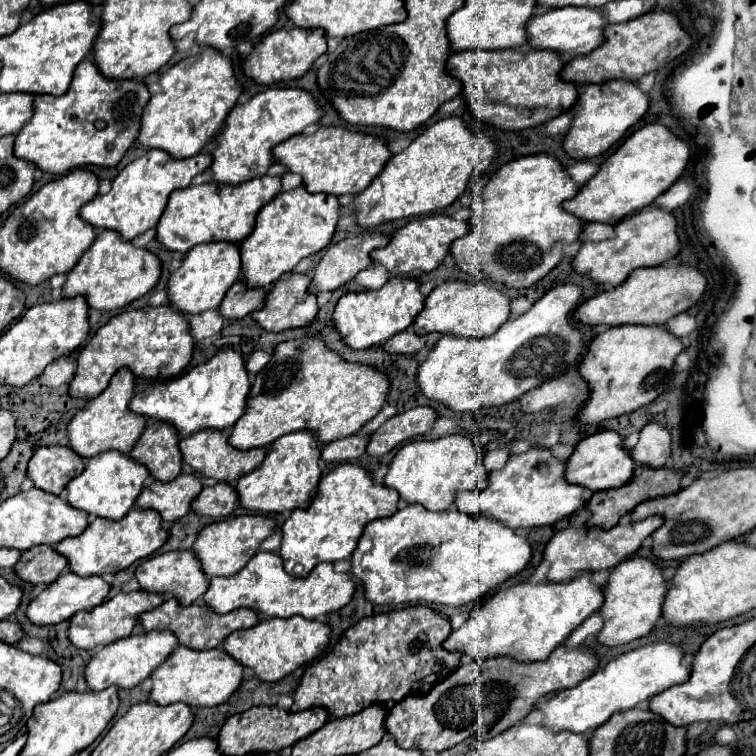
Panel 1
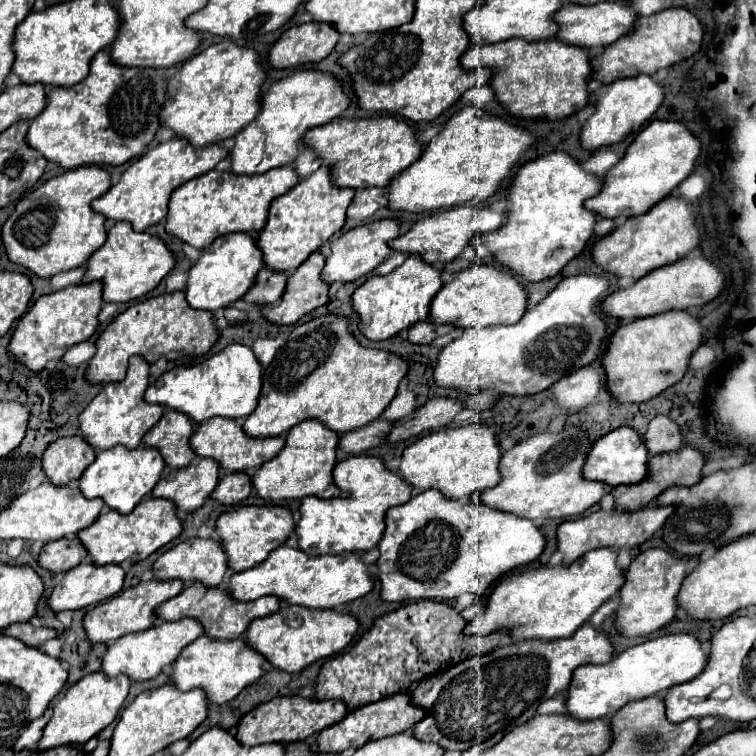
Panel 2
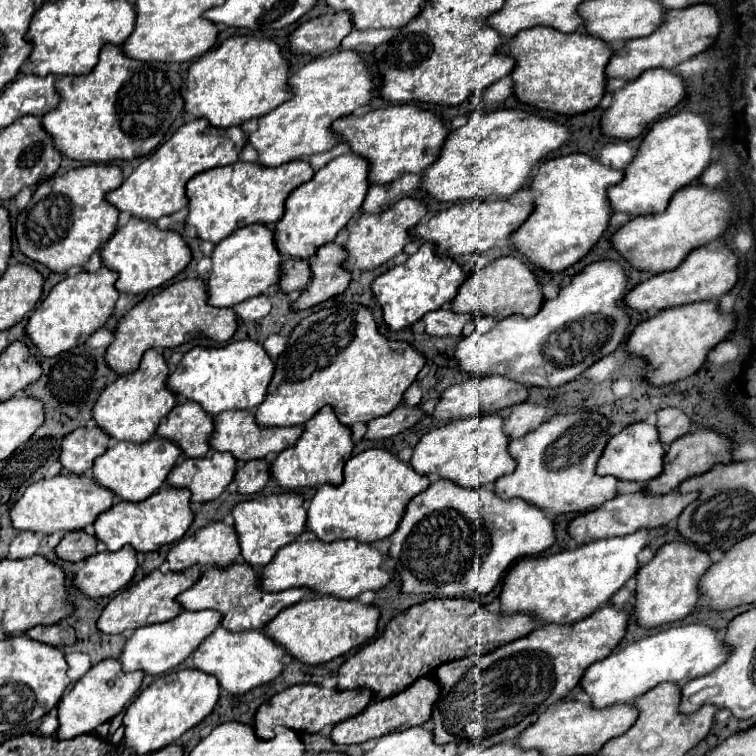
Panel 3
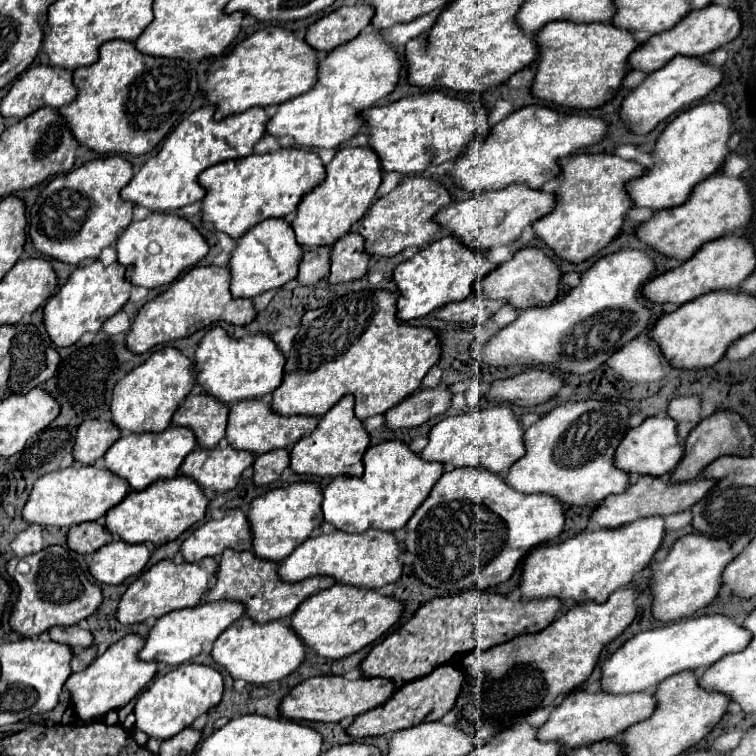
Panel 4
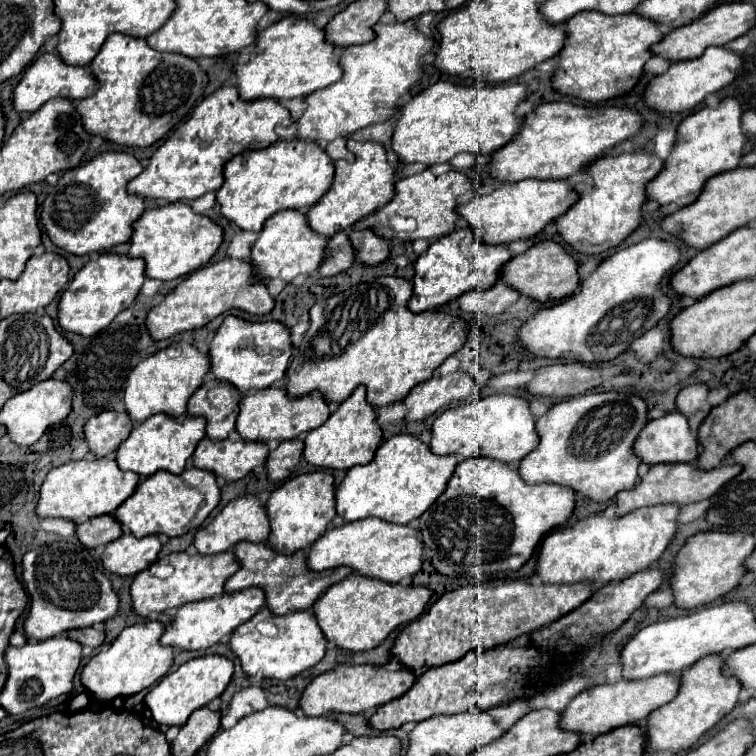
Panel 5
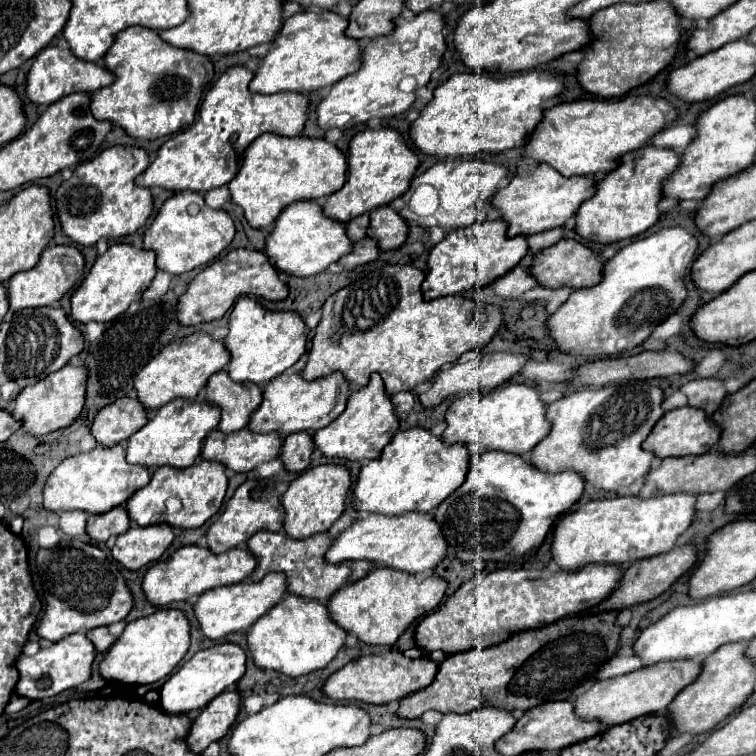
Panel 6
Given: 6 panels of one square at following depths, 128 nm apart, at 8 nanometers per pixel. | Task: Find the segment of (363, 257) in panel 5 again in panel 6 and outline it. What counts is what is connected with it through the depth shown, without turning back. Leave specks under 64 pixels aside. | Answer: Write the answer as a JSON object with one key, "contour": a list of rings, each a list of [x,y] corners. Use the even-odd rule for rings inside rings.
{"contour":[[[380,206],[370,214],[372,222],[368,228],[368,236],[378,240],[380,250],[398,248],[408,238],[408,224],[400,220],[400,214],[392,206]]]}

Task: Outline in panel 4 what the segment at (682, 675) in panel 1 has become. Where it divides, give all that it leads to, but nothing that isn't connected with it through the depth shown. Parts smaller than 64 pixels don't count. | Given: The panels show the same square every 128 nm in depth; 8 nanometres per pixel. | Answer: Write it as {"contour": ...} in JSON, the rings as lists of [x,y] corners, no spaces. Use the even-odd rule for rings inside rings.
{"contour":[[[706,614],[666,626],[646,630],[626,640],[624,646],[610,656],[602,666],[602,688],[606,692],[640,692],[656,688],[662,680],[682,670],[704,670],[718,662],[722,656],[744,650],[752,640],[742,624],[726,614]]]}

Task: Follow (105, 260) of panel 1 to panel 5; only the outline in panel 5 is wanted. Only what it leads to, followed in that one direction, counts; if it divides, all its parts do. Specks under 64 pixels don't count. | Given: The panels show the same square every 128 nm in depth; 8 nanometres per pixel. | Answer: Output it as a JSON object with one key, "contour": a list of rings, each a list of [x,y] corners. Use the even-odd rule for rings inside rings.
{"contour":[[[186,202],[166,204],[156,210],[146,210],[136,222],[130,252],[128,256],[138,256],[146,260],[146,276],[158,280],[176,280],[186,276],[204,264],[216,254],[224,240],[224,230],[212,218],[196,214]]]}

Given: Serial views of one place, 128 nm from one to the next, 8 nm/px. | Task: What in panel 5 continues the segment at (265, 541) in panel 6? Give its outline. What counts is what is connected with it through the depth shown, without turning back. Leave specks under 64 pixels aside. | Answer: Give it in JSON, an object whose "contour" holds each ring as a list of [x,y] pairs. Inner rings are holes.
{"contour":[[[242,540],[240,544],[234,546],[234,556],[240,562],[240,570],[232,576],[232,580],[226,582],[224,590],[226,592],[236,592],[236,590],[244,590],[250,586],[260,586],[266,592],[266,606],[274,612],[274,614],[288,614],[288,612],[296,612],[296,610],[310,610],[314,606],[314,602],[336,582],[342,582],[344,578],[352,576],[352,568],[348,566],[340,566],[334,570],[322,570],[322,572],[314,572],[306,566],[306,552],[304,550],[296,550],[292,554],[282,554],[278,550],[274,550],[268,542],[260,542],[260,544],[252,544],[248,540]]]}

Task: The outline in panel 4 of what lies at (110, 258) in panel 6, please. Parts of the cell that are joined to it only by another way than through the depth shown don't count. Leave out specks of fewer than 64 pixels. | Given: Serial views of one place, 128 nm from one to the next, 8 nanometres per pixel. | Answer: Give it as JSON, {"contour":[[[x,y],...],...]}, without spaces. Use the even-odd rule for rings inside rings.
{"contour":[[[100,260],[76,268],[68,282],[44,306],[44,324],[50,340],[56,346],[72,346],[82,338],[82,334],[98,332],[102,324],[122,310],[130,298],[132,284],[126,278],[126,272],[128,270],[118,262],[104,266]]]}

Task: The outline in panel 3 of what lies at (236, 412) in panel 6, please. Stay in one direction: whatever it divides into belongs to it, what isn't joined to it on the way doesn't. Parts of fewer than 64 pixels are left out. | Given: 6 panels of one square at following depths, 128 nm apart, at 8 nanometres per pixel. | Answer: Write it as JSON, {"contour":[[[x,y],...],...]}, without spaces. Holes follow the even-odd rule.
{"contour":[[[178,404],[158,426],[156,434],[176,442],[188,458],[202,458],[210,452],[214,416],[204,416],[198,404]]]}

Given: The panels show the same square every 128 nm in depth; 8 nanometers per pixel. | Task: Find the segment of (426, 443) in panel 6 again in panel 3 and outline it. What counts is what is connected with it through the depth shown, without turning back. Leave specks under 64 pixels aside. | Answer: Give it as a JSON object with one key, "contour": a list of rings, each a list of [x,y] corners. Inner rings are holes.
{"contour":[[[384,448],[364,450],[346,462],[344,482],[340,486],[324,484],[318,488],[308,506],[308,530],[326,542],[344,538],[360,542],[382,540],[396,532],[396,524],[400,524],[400,516],[404,514],[404,504],[408,504],[412,496],[424,492],[428,484],[428,476],[412,472],[412,468],[408,468],[408,464],[398,460],[392,452]]]}

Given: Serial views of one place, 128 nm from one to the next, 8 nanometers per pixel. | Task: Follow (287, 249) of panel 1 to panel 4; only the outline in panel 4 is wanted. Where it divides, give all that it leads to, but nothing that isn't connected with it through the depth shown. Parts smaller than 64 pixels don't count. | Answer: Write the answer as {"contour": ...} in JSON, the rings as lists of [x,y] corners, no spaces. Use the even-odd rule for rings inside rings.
{"contour":[[[368,146],[340,148],[334,160],[326,166],[326,180],[320,184],[320,188],[308,192],[308,196],[304,196],[302,202],[298,204],[298,214],[292,220],[298,244],[302,244],[304,248],[324,246],[334,244],[334,240],[348,234],[350,226],[358,222],[364,216],[364,212],[368,212],[368,208],[374,204],[380,178],[382,178],[380,160],[376,152],[372,152],[372,148]]]}

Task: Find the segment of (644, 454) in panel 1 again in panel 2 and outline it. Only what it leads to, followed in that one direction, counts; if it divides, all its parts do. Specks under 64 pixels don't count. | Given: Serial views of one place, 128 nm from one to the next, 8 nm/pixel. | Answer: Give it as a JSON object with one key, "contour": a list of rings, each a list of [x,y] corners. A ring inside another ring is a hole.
{"contour":[[[668,416],[652,418],[644,438],[646,438],[646,448],[648,448],[650,456],[674,452],[674,450],[682,448],[680,426],[674,420],[670,420]]]}

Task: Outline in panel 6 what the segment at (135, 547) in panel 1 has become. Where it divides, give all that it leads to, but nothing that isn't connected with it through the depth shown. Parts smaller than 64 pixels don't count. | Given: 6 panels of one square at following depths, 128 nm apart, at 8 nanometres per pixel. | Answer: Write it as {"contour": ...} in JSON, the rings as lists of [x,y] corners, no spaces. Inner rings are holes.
{"contour":[[[196,460],[190,468],[158,468],[150,482],[136,492],[128,504],[126,510],[130,518],[138,526],[152,526],[152,524],[170,524],[170,526],[182,526],[182,528],[198,528],[202,526],[208,518],[212,518],[224,500],[228,488],[228,476],[226,476],[226,466],[220,462],[210,462],[210,460]],[[168,498],[178,498],[182,502],[182,508],[178,512],[168,512],[166,500]]]}

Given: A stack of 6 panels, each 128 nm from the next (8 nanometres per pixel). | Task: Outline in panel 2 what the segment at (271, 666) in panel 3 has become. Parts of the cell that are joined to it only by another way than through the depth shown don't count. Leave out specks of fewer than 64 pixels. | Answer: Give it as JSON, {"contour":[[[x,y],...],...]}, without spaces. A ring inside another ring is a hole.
{"contour":[[[200,636],[180,652],[180,658],[174,662],[170,682],[174,682],[184,692],[192,688],[204,688],[212,704],[226,704],[264,674],[264,662],[266,658],[248,648],[244,638],[208,640],[208,636]]]}

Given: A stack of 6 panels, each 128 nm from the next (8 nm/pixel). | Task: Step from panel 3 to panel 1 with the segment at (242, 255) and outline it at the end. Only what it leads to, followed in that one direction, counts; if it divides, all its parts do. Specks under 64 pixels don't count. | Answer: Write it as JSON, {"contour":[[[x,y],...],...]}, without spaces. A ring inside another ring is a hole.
{"contour":[[[212,242],[212,244],[198,244],[184,256],[182,266],[172,272],[168,280],[168,302],[176,306],[182,314],[200,314],[212,308],[218,308],[228,292],[228,288],[242,276],[242,260],[238,244],[232,242]]]}

